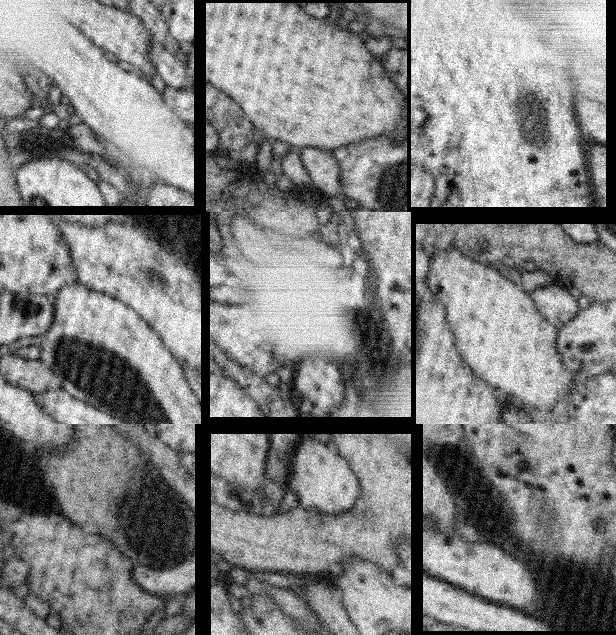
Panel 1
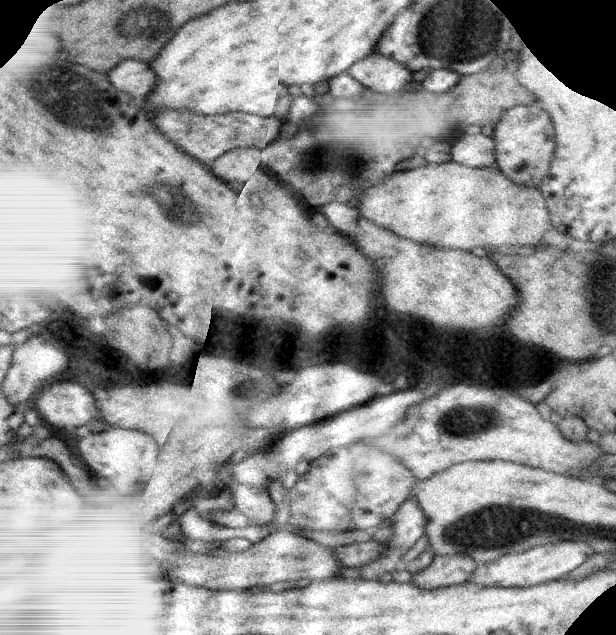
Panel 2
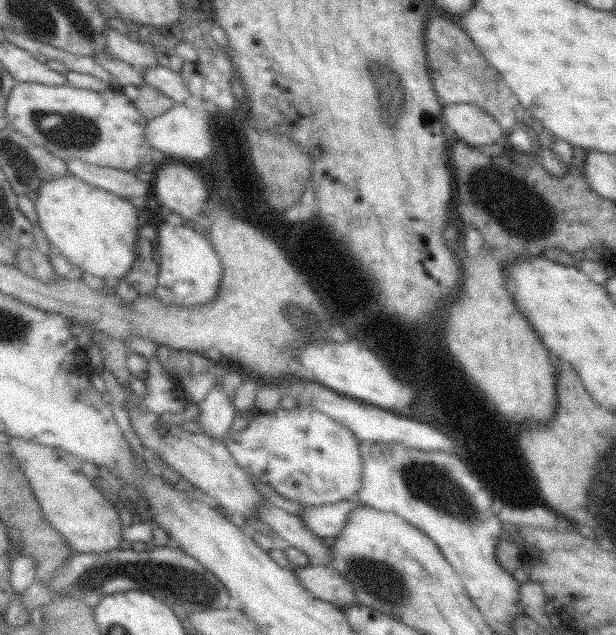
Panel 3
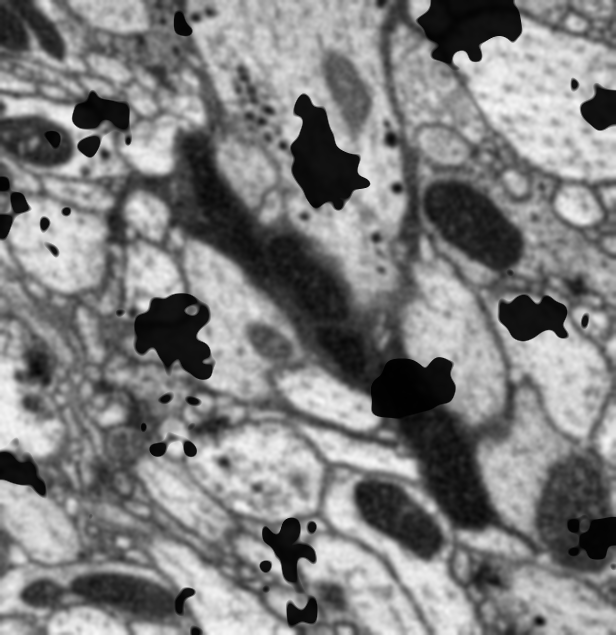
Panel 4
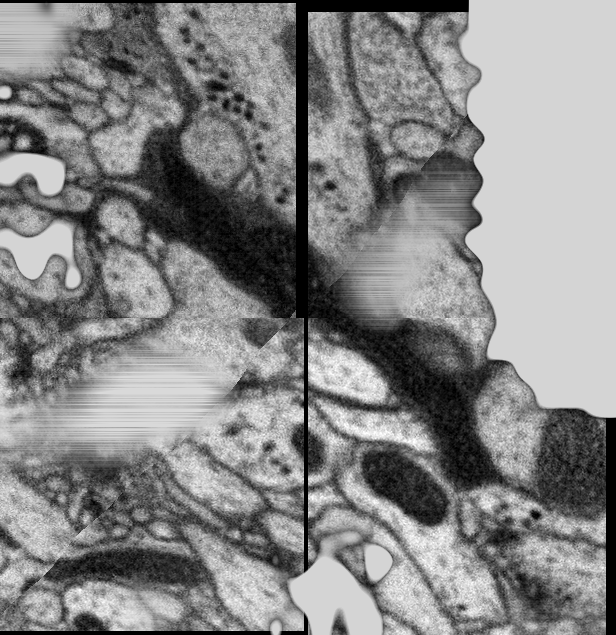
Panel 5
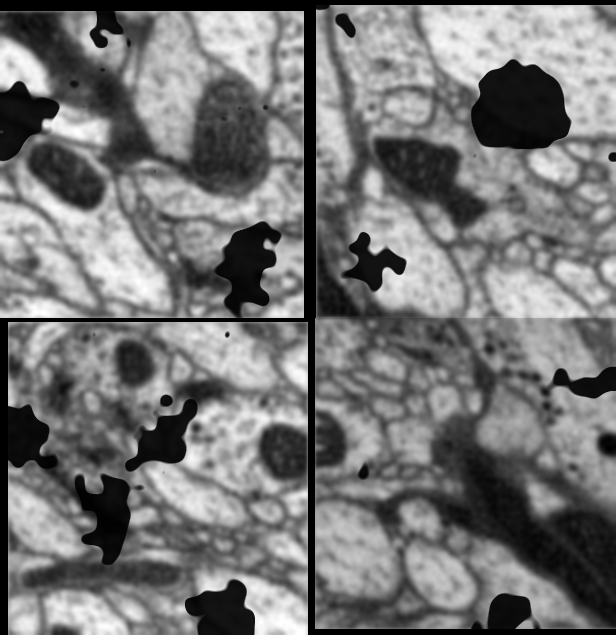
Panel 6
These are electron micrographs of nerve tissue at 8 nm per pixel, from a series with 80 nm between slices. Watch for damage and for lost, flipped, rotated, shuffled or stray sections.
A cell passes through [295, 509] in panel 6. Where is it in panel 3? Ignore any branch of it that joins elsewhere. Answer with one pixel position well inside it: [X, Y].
[323, 520]

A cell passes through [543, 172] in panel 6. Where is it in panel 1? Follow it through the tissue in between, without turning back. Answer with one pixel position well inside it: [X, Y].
[321, 167]

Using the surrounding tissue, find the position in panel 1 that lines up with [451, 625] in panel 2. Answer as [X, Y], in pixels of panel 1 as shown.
[9, 420]

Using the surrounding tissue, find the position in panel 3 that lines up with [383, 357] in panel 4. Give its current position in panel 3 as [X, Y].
[425, 337]

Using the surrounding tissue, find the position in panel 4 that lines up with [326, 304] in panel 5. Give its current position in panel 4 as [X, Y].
[331, 325]

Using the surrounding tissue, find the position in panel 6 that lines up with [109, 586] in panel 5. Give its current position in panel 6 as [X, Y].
[84, 593]

